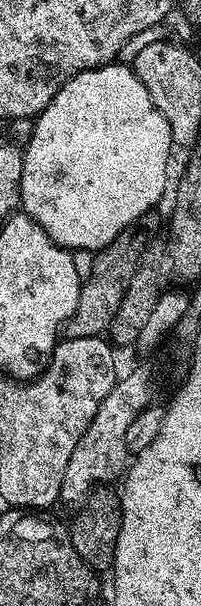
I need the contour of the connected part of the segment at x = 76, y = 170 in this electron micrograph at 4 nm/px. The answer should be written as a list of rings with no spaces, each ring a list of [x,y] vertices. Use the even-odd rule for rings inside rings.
[[[112,64],[110,66],[98,66],[92,70],[82,70],[79,74],[74,74],[67,83],[53,96],[53,100],[45,107],[34,119],[30,138],[26,139],[23,159],[25,160],[25,169],[21,172],[21,200],[23,201],[22,213],[29,215],[45,232],[55,241],[58,246],[72,252],[79,250],[91,250],[98,252],[104,250],[111,241],[118,236],[122,230],[129,226],[134,226],[136,222],[142,219],[144,214],[152,213],[156,209],[155,205],[163,198],[163,193],[168,193],[169,182],[167,186],[167,161],[171,158],[173,143],[169,124],[161,112],[153,104],[145,84],[135,74],[134,69],[127,64]]]

